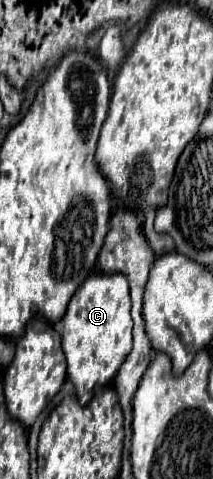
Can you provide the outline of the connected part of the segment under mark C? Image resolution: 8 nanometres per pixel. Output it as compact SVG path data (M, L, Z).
M93 273L79 287L79 291L69 301L67 313L63 317L63 353L67 359L67 375L77 389L79 403L87 405L93 395L107 387L121 363L127 359L133 339L131 339L131 299L129 283L123 275L103 275Z

